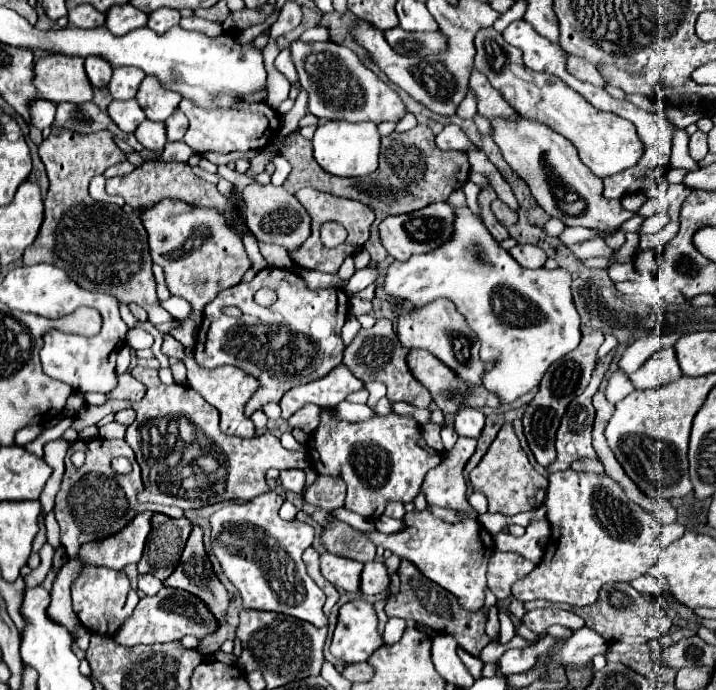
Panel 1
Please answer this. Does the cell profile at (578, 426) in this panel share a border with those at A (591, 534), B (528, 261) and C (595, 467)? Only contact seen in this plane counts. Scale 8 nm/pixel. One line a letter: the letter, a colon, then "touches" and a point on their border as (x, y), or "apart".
A: touches (559, 470)
B: apart
C: touches (583, 458)

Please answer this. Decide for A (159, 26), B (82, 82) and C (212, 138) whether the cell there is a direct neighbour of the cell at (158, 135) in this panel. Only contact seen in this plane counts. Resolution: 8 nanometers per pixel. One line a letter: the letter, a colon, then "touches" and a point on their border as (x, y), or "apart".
A: apart
B: apart
C: apart

